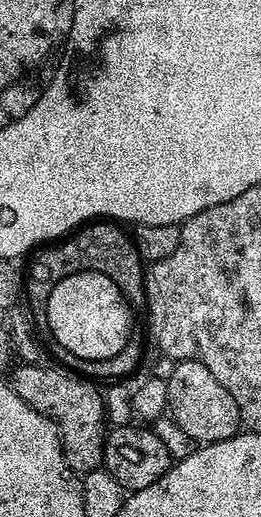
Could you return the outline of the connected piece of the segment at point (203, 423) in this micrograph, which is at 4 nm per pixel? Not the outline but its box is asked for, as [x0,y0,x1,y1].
[167,360,243,445]

